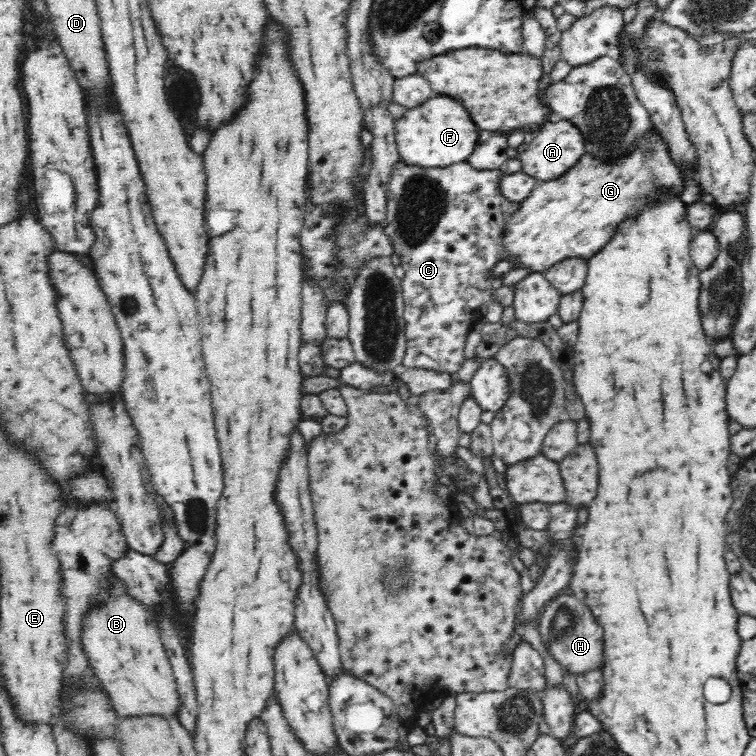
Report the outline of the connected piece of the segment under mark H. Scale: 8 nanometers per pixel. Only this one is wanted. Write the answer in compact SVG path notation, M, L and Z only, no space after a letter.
M565 591L547 602L539 614L538 625L535 627L540 640L546 643L548 654L552 660L560 664L561 669L570 676L582 676L588 672L604 670L604 627L576 595Z

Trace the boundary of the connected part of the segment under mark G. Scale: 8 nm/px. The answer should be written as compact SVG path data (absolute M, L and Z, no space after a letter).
M659 133L652 134L647 142L640 142L630 157L612 164L604 166L584 156L558 180L538 182L505 219L499 236L501 248L505 250L504 259L512 269L543 273L566 258L587 260L608 242L614 226L622 222L626 214L640 208L646 194L656 198L656 188L663 187L674 189L679 195L680 171L670 160Z

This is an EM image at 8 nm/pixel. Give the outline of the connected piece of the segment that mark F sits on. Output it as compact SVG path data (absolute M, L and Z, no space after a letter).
M441 94L418 108L408 109L395 121L395 139L401 161L421 169L446 169L464 162L478 142L479 131L461 104Z

